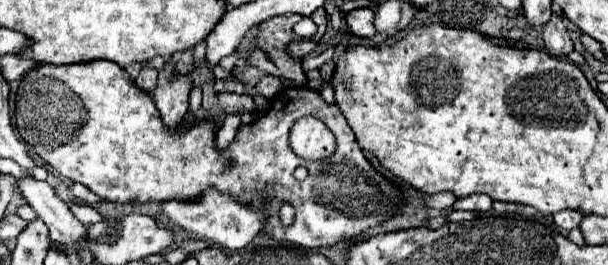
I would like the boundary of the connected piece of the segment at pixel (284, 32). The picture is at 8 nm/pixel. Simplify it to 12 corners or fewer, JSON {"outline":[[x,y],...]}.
{"outline":[[278,16],[260,24],[258,46],[284,78],[304,84],[300,62],[286,54],[302,40],[292,26],[302,16]]}

